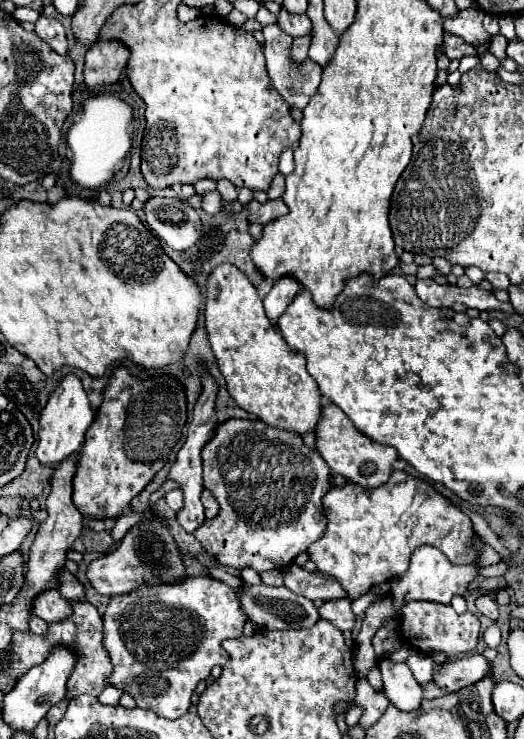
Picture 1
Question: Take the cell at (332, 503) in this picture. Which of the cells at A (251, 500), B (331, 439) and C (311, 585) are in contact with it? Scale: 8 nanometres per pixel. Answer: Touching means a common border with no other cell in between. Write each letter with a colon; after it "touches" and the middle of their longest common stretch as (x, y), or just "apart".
A: touches (325, 518)
B: touches (371, 487)
C: touches (334, 579)

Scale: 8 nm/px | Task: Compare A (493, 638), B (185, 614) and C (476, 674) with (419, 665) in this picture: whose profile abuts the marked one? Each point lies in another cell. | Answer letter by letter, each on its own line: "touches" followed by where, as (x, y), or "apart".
A: apart
B: apart
C: touches (432, 673)

